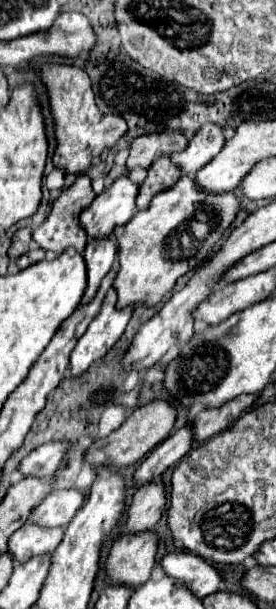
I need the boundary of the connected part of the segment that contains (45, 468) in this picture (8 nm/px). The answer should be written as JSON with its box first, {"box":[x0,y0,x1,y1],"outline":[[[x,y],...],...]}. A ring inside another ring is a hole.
{"box":[17,441,69,479],"outline":[[[53,441],[53,443],[45,443],[41,447],[37,447],[35,451],[31,451],[17,467],[17,471],[23,477],[43,477],[49,479],[55,469],[61,465],[61,461],[65,459],[65,453],[69,449],[67,441]]]}

